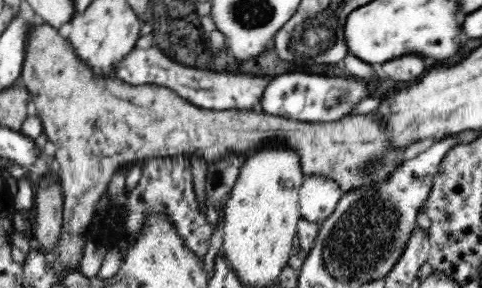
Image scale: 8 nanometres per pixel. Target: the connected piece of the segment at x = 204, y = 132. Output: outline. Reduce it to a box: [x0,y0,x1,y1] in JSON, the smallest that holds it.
[19,24,407,272]

